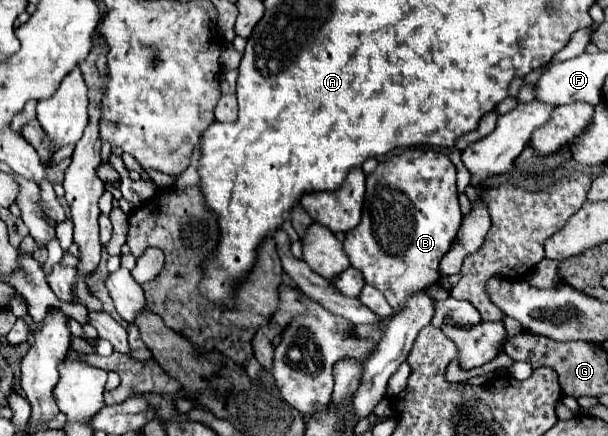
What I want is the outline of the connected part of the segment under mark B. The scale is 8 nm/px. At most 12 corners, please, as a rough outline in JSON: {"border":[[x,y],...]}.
{"border":[[414,148],[367,178],[343,248],[393,314],[439,280],[461,212],[447,154]]}

